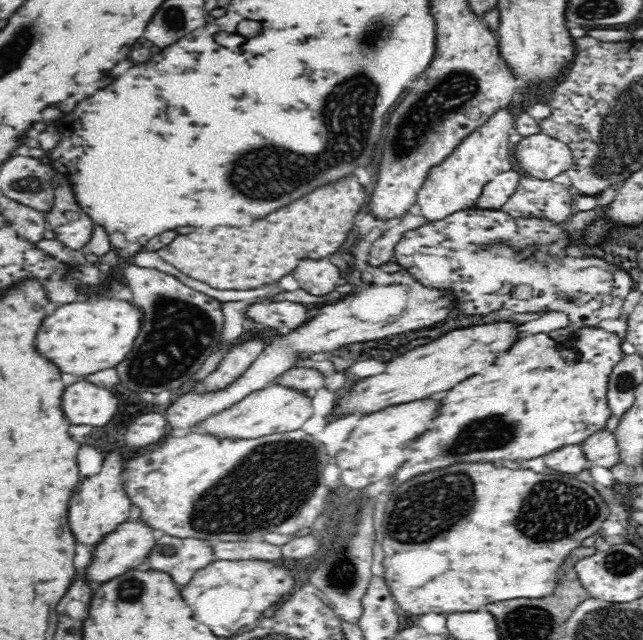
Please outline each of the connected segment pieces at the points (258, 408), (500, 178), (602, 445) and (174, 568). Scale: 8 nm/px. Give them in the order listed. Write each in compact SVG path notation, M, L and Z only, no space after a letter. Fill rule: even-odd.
M270 383L262 390L252 392L244 400L206 418L195 430L212 433L220 438L238 437L253 439L269 434L283 433L301 429L302 424L314 414L313 398L306 393L282 383Z
M513 170L500 173L482 188L476 206L481 209L501 209L516 190L520 177L520 174Z
M607 427L588 436L580 445L587 460L593 460L593 464L612 468L618 462L618 441Z
M164 534L156 540L148 556L150 569L172 575L176 584L188 584L190 578L214 561L212 542L196 537L176 537Z

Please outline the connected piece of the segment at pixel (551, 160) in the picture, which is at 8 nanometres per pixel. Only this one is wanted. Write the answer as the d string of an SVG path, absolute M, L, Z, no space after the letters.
M543 133L524 137L514 150L522 170L530 177L551 180L572 168L573 155L569 147Z

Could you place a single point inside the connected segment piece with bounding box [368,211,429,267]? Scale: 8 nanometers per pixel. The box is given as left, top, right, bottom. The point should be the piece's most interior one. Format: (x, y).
(380, 251)

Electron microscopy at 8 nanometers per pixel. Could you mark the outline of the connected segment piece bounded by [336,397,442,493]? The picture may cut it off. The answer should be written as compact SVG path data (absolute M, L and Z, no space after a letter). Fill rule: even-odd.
M428 397L410 403L393 404L362 417L350 433L345 450L337 458L336 464L341 470L340 484L350 486L352 493L361 493L368 484L396 474L406 462L412 444L438 418L439 409L442 408L440 402Z

